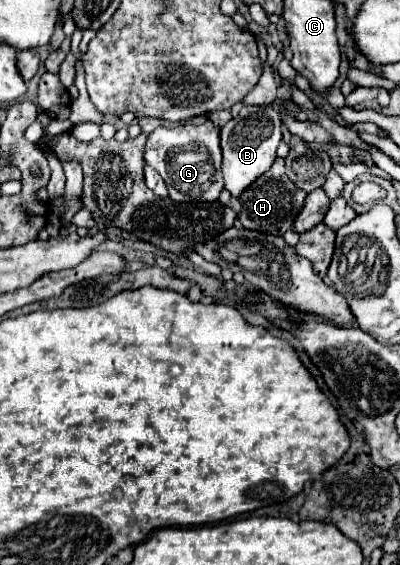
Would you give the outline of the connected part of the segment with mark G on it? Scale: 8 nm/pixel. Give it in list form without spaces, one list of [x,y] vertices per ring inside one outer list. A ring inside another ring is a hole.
[[[211,120],[201,126],[181,122],[173,128],[153,130],[147,138],[145,162],[161,174],[173,202],[213,202],[223,190],[219,126]]]

